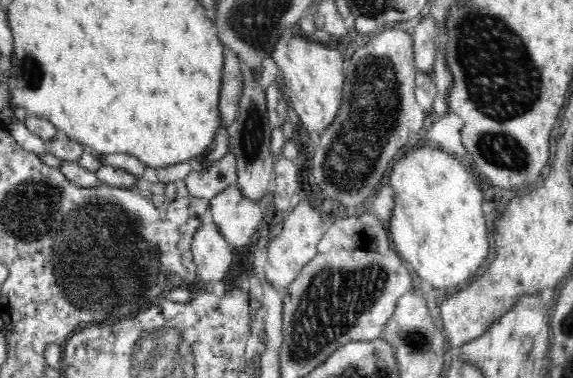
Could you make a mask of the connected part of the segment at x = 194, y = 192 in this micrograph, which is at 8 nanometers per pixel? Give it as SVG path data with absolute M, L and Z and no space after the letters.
M231 150L207 168L193 168L184 176L184 184L193 197L212 200L229 186L236 185L236 161Z

